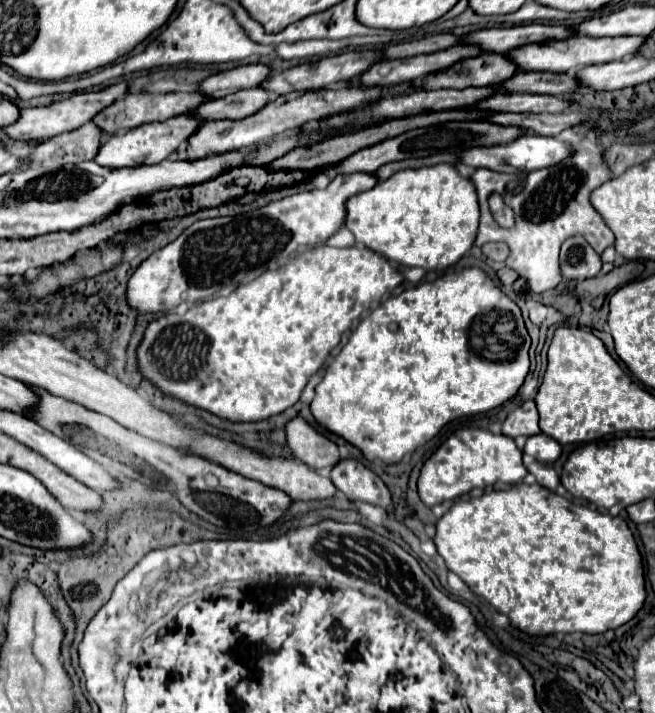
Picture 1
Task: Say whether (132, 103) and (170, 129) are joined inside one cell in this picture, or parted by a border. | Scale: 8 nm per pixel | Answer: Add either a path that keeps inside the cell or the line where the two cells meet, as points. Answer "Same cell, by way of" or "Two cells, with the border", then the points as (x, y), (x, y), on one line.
Two cells, with the border (124, 131), (132, 130), (137, 128), (137, 126), (147, 125), (151, 122), (164, 122), (181, 114), (188, 115)

